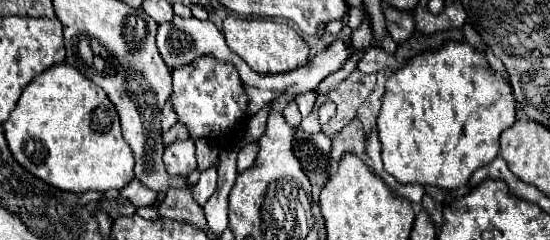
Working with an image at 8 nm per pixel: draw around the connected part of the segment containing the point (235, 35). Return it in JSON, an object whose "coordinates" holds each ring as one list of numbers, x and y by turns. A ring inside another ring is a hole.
{"coordinates":[[225,17,223,21,223,35,225,43,233,53,237,53,253,71,267,75,267,73,287,73,301,65,305,65,309,57,307,43,299,37,299,33,277,21,269,19,241,19,241,17]]}

